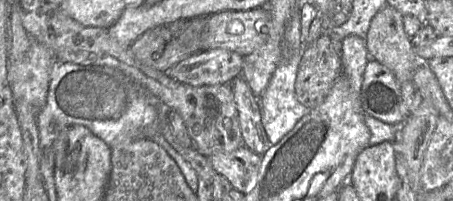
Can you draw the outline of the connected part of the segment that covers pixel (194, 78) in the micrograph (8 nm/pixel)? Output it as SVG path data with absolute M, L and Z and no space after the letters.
M227 49L202 50L171 67L167 74L191 86L231 84L242 74L243 58Z

